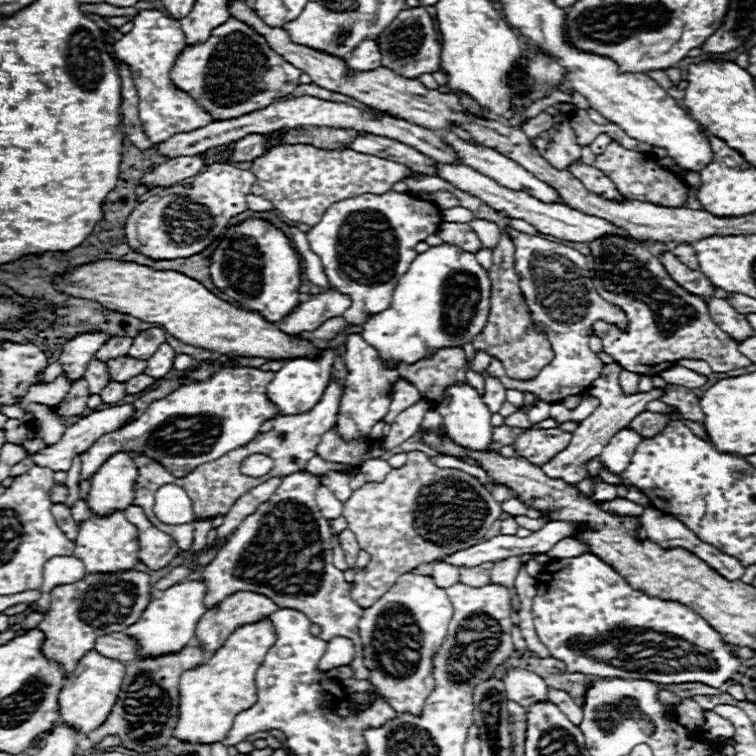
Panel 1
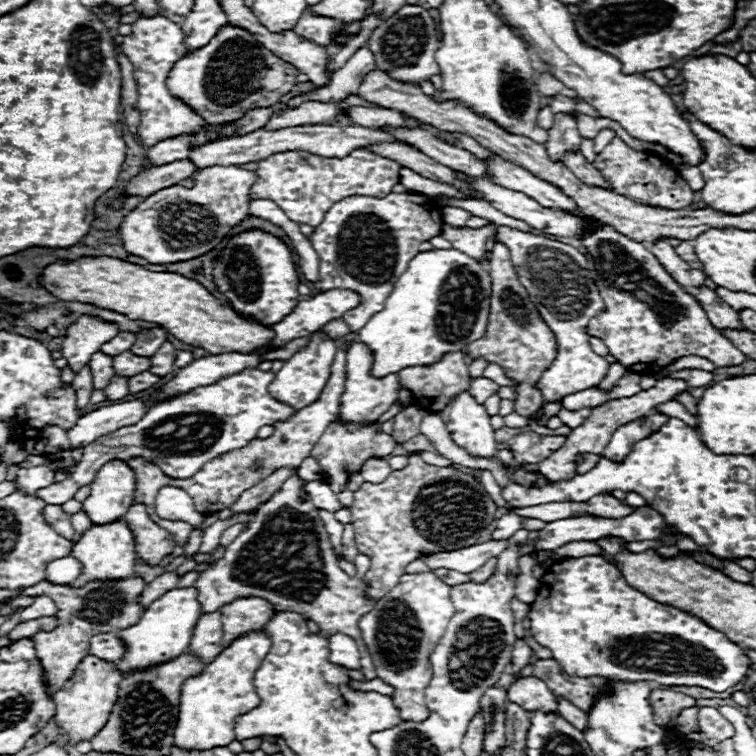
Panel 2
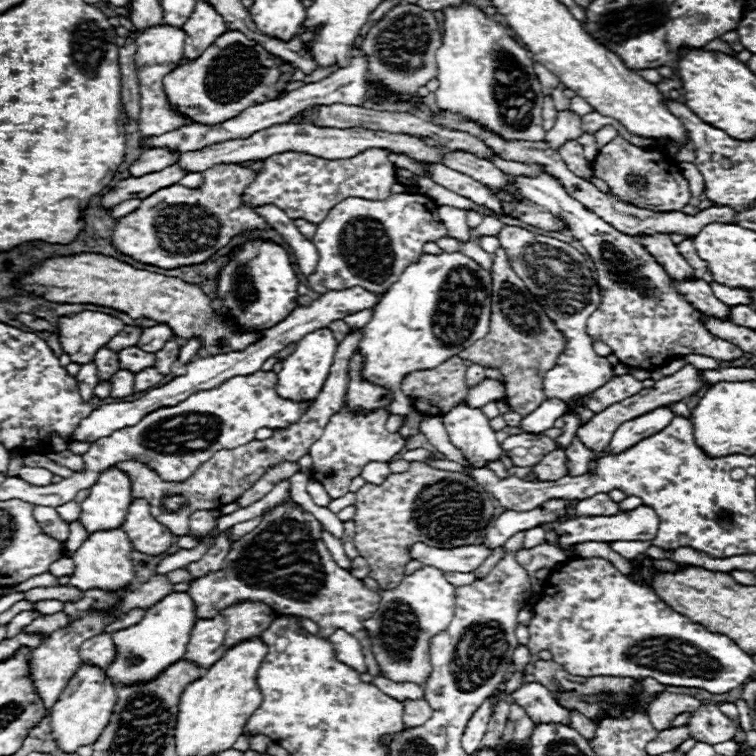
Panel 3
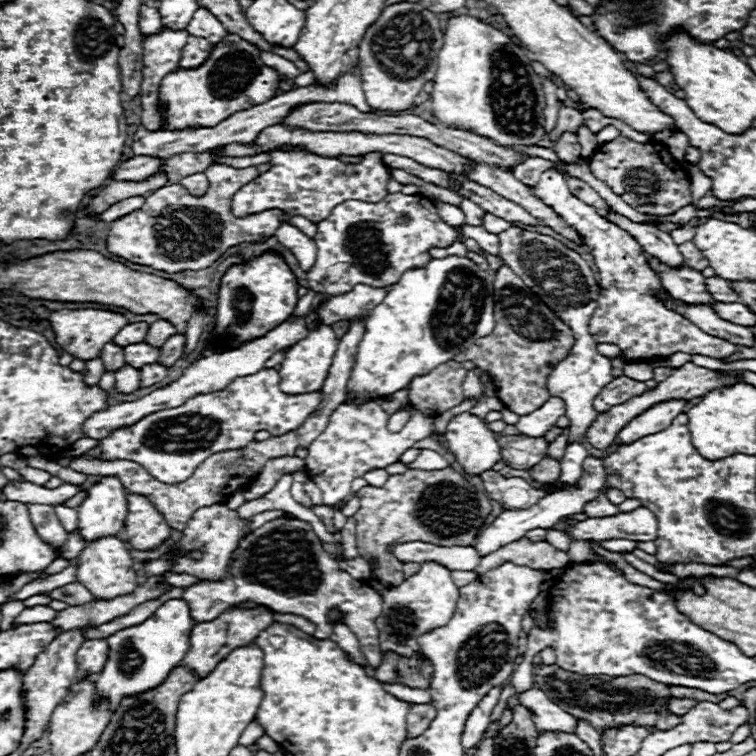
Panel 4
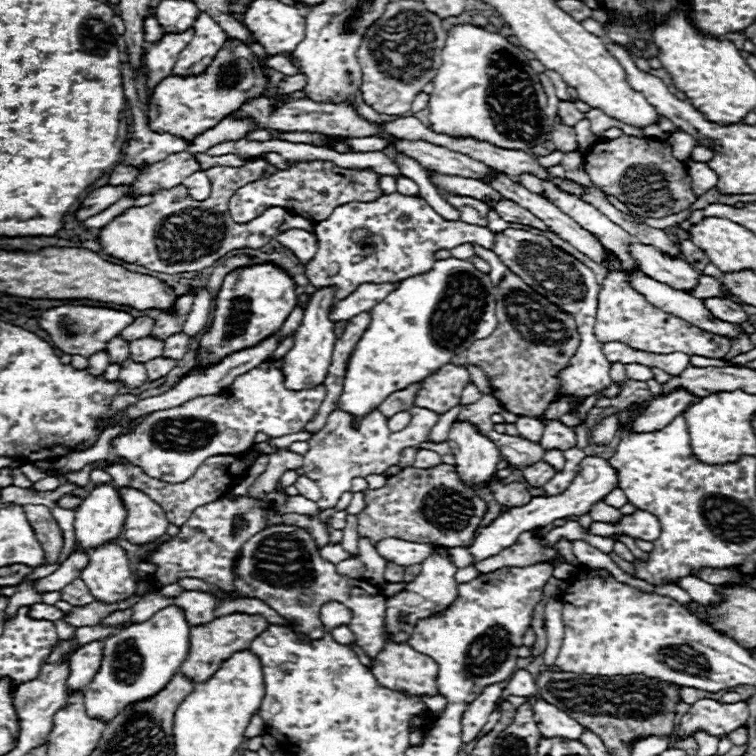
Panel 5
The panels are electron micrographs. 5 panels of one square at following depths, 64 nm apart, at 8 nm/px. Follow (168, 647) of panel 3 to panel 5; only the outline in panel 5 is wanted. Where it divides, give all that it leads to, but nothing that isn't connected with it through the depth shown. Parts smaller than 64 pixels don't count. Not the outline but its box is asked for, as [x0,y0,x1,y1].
[84,606,190,722]

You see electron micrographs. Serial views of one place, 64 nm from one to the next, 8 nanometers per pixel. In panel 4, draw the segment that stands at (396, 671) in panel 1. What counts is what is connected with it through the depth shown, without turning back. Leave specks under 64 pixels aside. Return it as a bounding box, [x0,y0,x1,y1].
[374,562,458,736]

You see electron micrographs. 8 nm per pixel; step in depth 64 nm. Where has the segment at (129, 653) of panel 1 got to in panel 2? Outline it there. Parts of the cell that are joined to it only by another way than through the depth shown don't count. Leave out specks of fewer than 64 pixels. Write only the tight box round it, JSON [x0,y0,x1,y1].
[88,632,126,662]

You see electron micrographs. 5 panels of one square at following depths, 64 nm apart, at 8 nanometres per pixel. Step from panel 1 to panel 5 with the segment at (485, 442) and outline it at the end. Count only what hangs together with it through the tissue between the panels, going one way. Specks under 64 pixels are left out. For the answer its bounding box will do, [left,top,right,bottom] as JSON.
[448,424,500,488]

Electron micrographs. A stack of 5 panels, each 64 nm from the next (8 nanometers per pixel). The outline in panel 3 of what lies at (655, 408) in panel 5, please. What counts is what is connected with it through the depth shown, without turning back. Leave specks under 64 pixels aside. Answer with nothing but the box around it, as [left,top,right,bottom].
[608,406,674,454]

